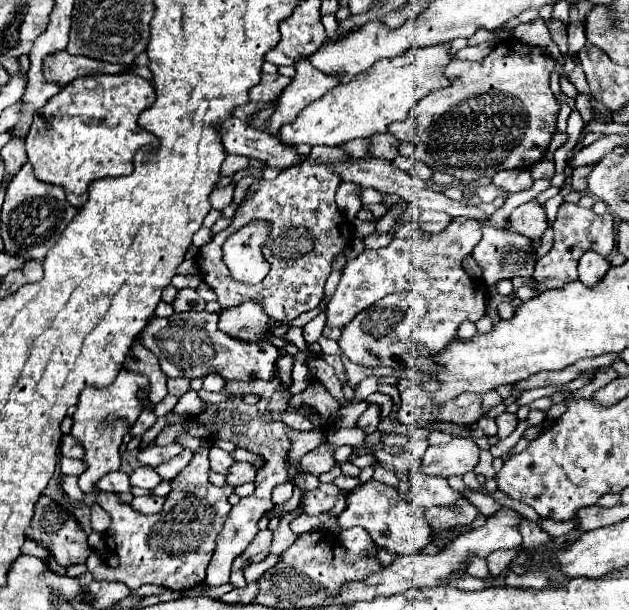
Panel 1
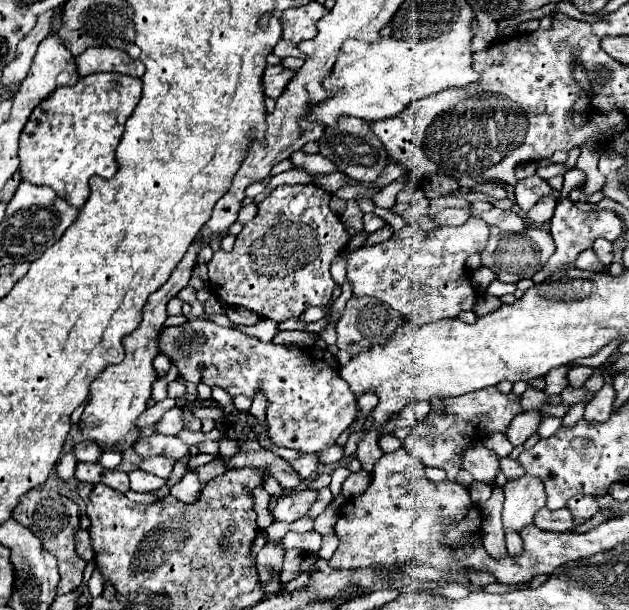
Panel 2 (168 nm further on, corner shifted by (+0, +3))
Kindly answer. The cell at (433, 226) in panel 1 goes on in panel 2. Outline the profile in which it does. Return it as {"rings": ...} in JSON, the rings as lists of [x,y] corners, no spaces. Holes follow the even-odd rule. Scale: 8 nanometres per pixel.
{"rings":[[[447,208],[435,216],[435,222],[439,226],[461,226],[467,222],[469,216],[471,216],[469,208]]]}

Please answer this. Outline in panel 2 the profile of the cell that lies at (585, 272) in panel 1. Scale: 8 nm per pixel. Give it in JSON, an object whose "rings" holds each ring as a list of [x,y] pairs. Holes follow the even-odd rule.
{"rings":[[[603,238],[595,240],[595,246],[593,246],[593,250],[597,252],[599,260],[601,260],[605,266],[609,266],[609,264],[613,262],[613,244],[611,244],[609,240],[603,240]]]}

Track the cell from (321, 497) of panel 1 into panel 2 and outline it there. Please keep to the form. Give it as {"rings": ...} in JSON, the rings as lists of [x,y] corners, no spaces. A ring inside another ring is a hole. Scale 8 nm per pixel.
{"rings":[[[293,490],[277,500],[271,514],[279,522],[295,522],[307,514],[315,498],[317,498],[315,490]]]}

